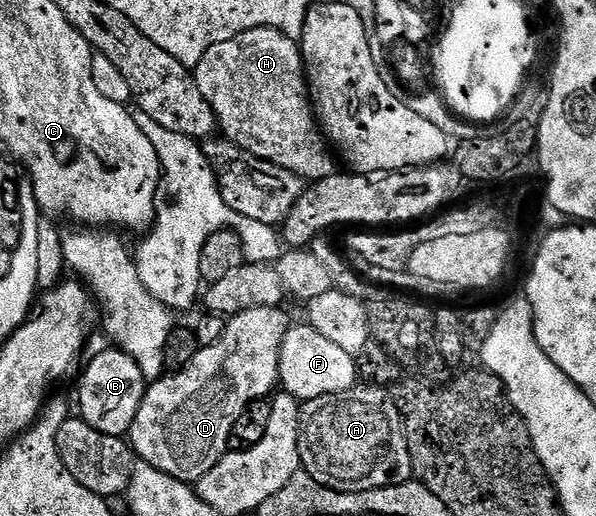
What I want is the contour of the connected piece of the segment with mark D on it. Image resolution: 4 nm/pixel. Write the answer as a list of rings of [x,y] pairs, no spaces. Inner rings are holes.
[[[275,305],[241,309],[236,317],[228,320],[221,339],[217,339],[217,343],[212,345],[202,346],[187,368],[150,382],[129,434],[129,444],[136,458],[157,467],[157,471],[165,471],[165,475],[173,475],[173,479],[198,483],[222,459],[223,454],[228,452],[233,423],[241,419],[245,407],[249,407],[254,401],[270,398],[276,392],[280,384],[281,343],[288,328],[289,320]]]

